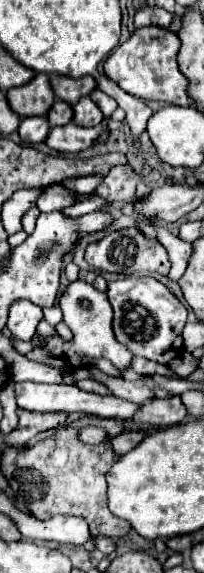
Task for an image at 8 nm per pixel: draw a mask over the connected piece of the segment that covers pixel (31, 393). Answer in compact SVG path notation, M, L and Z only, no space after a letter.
M32 381L16 383L16 401L18 401L18 407L20 407L20 409L26 409L26 411L64 411L64 413L88 411L90 415L120 417L120 419L134 417L134 415L140 411L140 405L130 403L130 401L126 401L126 399L120 399L120 397L102 397L102 395L82 391L82 389L78 389L76 385L66 385L66 383L58 383L58 385L32 383Z

